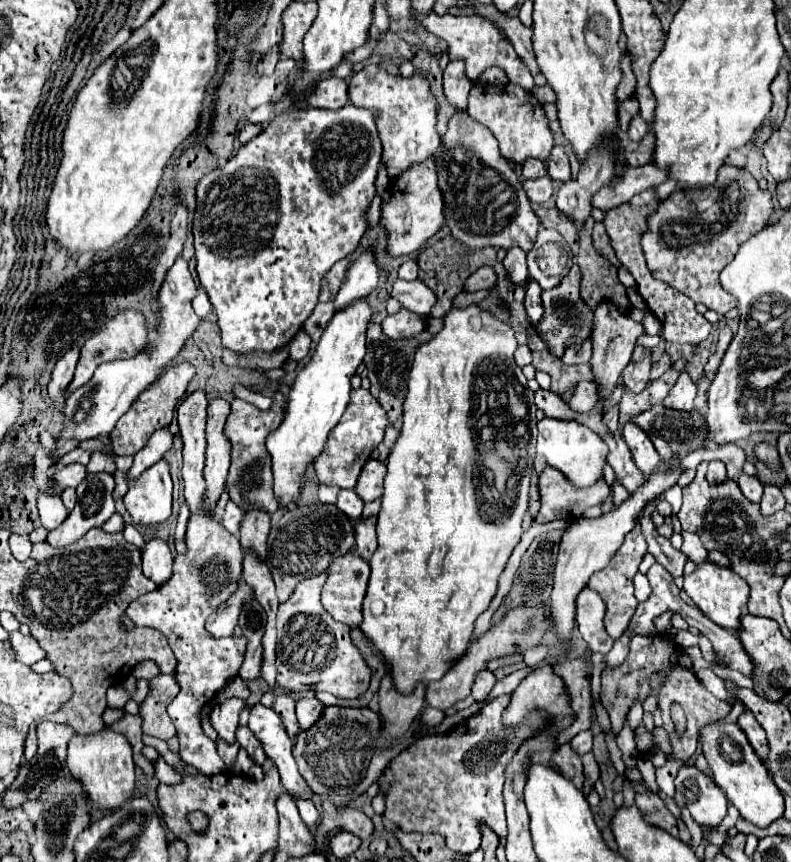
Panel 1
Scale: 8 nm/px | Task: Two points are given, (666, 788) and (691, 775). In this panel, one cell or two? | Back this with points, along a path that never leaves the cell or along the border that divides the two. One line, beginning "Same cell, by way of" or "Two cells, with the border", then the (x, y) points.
Two cells, with the border (674, 799), (674, 781), (677, 777), (677, 772), (679, 771), (679, 768), (683, 766), (684, 763)

